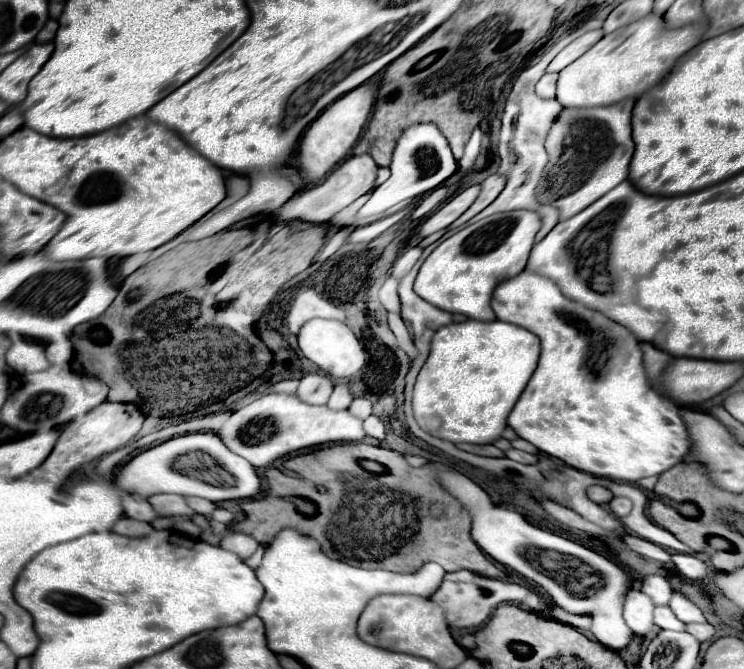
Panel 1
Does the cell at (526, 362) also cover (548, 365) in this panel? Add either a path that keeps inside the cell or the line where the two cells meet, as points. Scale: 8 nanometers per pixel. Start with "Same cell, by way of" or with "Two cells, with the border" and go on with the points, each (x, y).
Two cells, with the border (497, 320), (529, 329), (541, 341), (541, 353), (537, 369), (509, 414)

